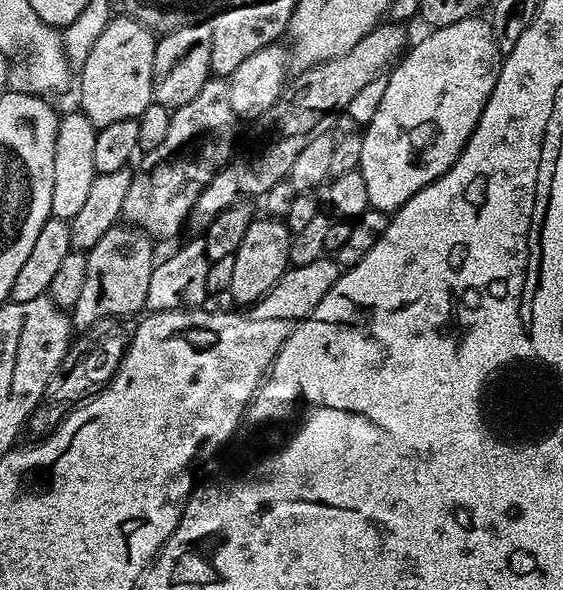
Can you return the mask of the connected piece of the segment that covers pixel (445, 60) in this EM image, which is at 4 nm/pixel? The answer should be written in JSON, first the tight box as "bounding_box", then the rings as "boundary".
{"bounding_box":[360,16,503,212],"boundary":[[[481,16],[464,18],[455,24],[447,24],[446,26],[438,26],[428,31],[426,38],[421,38],[417,43],[410,45],[406,49],[403,57],[388,71],[387,77],[389,83],[387,89],[383,92],[383,100],[379,100],[379,108],[375,108],[375,116],[369,121],[368,126],[364,127],[361,139],[363,140],[363,152],[361,153],[360,172],[363,176],[364,183],[367,184],[367,200],[370,207],[374,210],[384,210],[392,212],[400,208],[403,204],[407,204],[407,200],[411,200],[411,196],[415,196],[415,192],[419,192],[423,188],[427,188],[427,184],[431,184],[439,176],[446,174],[455,164],[455,160],[463,152],[463,148],[467,144],[467,140],[473,134],[473,130],[477,127],[479,116],[483,112],[483,108],[487,104],[487,100],[491,96],[491,92],[495,88],[495,84],[499,80],[499,72],[501,71],[501,63],[503,61],[503,52],[495,44],[495,36],[493,35],[493,27],[488,21],[485,22]]]}

